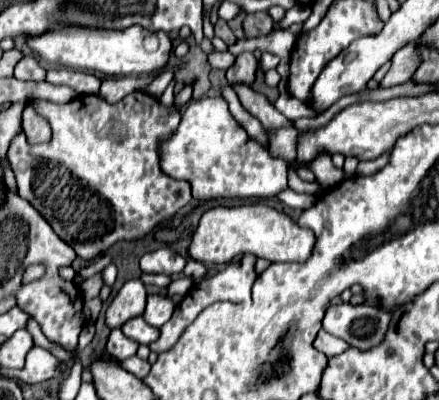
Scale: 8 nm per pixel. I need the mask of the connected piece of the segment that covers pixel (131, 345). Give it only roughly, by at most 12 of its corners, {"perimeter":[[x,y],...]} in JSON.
{"perimeter":[[111,329],[105,351],[123,361],[137,353],[135,341]]}

